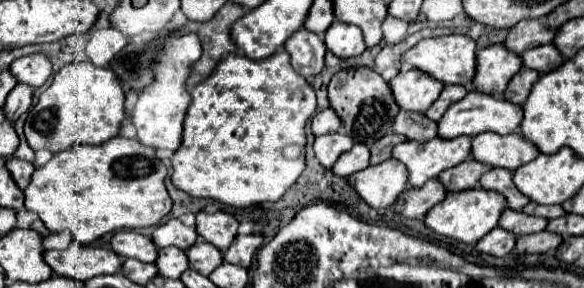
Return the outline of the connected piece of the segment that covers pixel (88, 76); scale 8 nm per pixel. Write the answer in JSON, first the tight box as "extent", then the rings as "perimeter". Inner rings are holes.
{"extent":[24,61,124,151],"perimeter":[[[74,61],[64,65],[52,79],[52,85],[40,93],[38,103],[30,109],[24,133],[28,145],[38,151],[38,149],[48,149],[48,151],[62,151],[78,143],[88,143],[88,145],[102,145],[108,139],[116,137],[120,133],[120,125],[124,121],[124,91],[120,85],[120,79],[112,69],[102,69],[92,65],[90,61]]]}

